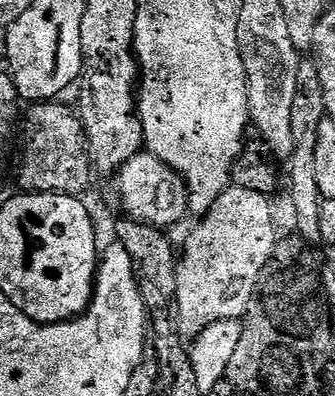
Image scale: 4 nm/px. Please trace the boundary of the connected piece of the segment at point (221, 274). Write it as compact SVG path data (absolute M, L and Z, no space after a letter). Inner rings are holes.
M233 184L229 189L224 190L215 200L215 204L210 210L205 211L201 222L189 234L189 239L185 242L185 251L181 250L179 254L179 261L177 264L177 282L178 282L178 310L179 310L179 332L182 338L186 340L197 339L200 334L217 321L231 321L233 319L244 319L245 313L248 310L249 302L252 302L257 292L257 282L261 279L261 273L269 259L273 256L273 247L279 241L279 234L273 231L273 210L269 207L270 199L259 192L251 192L247 188Z

